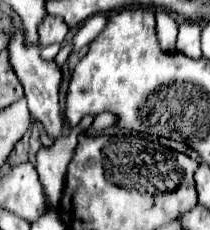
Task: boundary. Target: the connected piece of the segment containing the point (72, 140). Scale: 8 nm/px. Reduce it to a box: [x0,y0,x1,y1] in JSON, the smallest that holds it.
[37,116,95,208]

